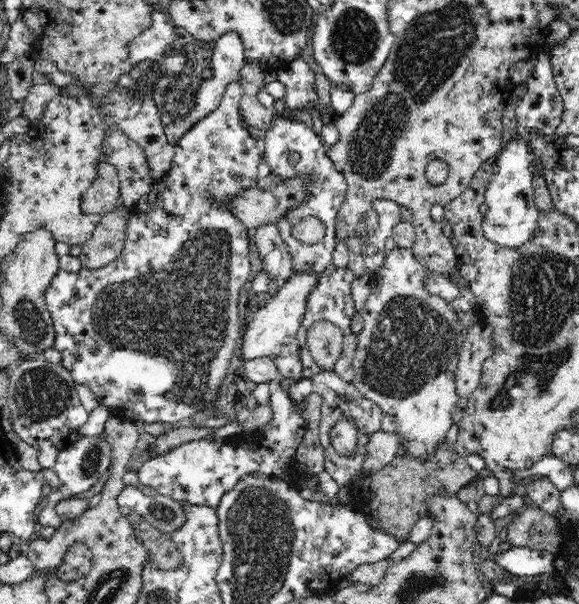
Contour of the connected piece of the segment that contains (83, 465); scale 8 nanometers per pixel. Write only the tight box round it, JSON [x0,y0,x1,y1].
[37,432,113,531]

